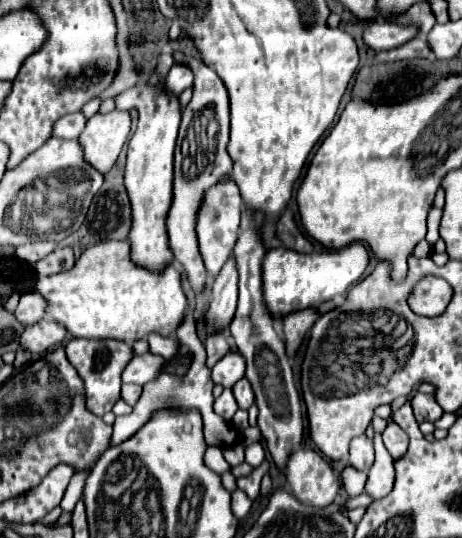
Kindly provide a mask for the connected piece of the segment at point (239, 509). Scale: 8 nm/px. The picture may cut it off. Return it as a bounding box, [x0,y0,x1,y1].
[231,490,251,520]

